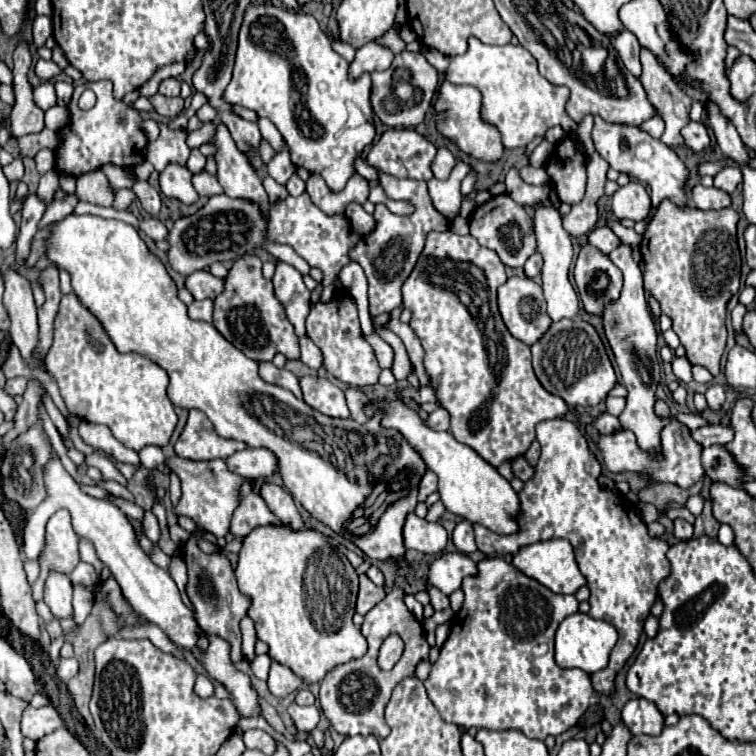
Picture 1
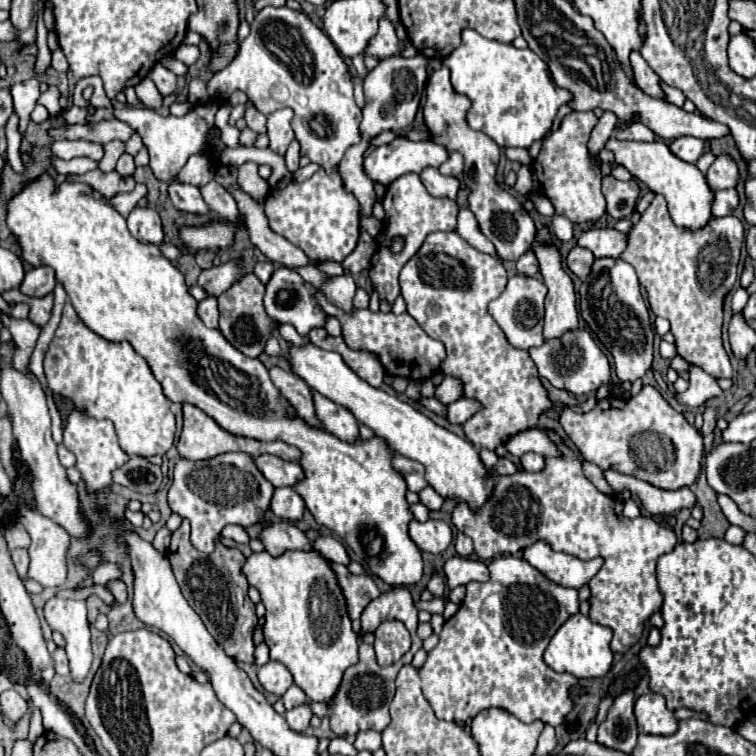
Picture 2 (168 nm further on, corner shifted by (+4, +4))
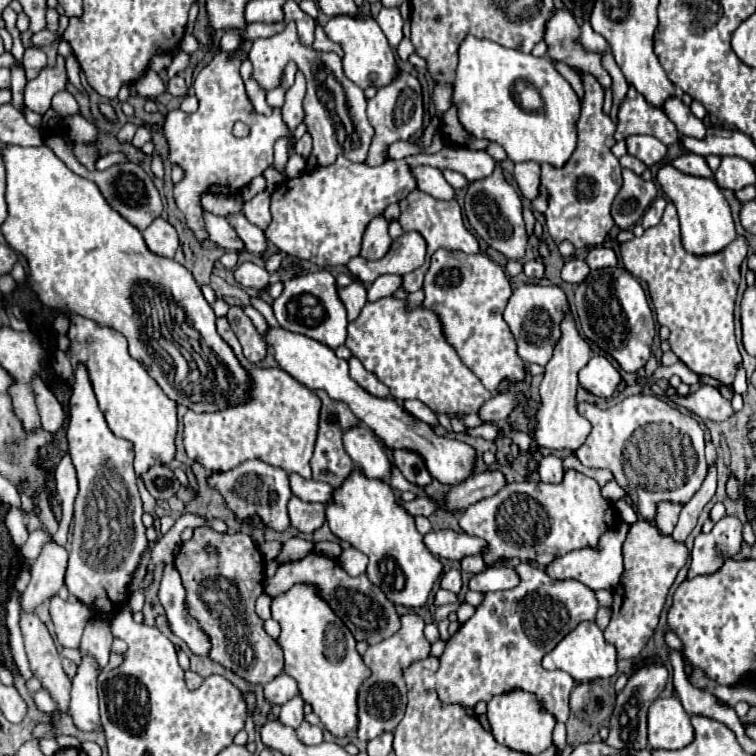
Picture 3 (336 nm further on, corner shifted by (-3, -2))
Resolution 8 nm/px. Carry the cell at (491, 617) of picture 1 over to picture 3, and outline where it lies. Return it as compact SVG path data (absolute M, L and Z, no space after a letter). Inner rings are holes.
M519 564L517 572L521 576L517 588L485 594L473 618L449 638L435 674L437 694L447 704L457 702L473 708L479 700L489 702L493 696L509 690L527 690L537 694L559 722L565 722L569 716L569 694L575 682L565 672L545 670L541 658L579 622L595 620L599 602L595 592L579 580L553 580L535 564Z

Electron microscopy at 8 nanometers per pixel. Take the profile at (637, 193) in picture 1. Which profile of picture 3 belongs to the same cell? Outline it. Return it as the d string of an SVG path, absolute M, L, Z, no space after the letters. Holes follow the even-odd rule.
M625 168L623 186L611 206L611 216L615 224L621 230L635 226L649 208L649 204L655 200L655 196L657 196L655 182L647 182L641 176L637 176L633 170Z

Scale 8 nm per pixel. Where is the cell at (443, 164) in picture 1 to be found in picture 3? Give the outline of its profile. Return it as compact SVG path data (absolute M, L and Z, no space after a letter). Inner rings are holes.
M445 170L443 172L443 176L445 176L445 180L455 188L455 190L459 190L459 188L463 188L463 186L467 186L467 180L465 180L465 176L461 176L459 172L453 172L453 170Z

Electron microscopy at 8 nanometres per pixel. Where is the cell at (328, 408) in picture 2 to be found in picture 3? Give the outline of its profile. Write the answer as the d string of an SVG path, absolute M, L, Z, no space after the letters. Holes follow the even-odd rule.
M359 424L349 432L345 432L343 446L349 458L353 460L353 466L361 470L367 478L385 480L385 482L391 480L389 456L365 424Z

